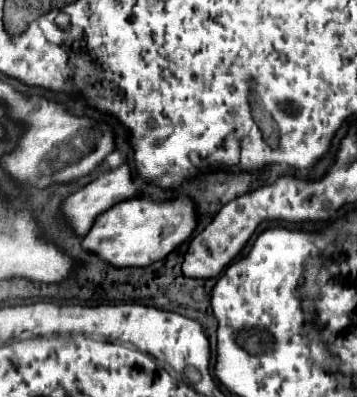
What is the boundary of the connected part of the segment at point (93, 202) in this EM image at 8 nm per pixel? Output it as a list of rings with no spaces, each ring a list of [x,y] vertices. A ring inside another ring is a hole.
[[[123,163],[107,173],[101,173],[95,181],[91,181],[89,185],[85,185],[83,189],[79,189],[77,193],[73,193],[71,197],[67,197],[63,201],[63,215],[71,221],[71,227],[75,229],[77,235],[87,235],[89,229],[93,227],[95,219],[105,213],[107,209],[111,209],[115,203],[123,203],[129,199],[135,199],[141,195],[141,187],[131,179],[129,175],[129,165]]]

